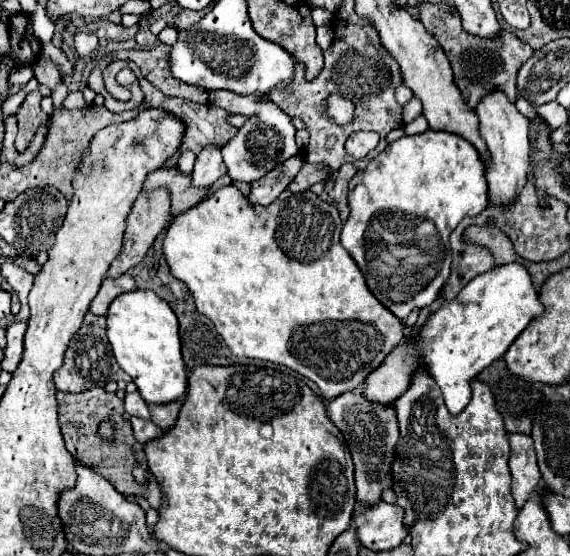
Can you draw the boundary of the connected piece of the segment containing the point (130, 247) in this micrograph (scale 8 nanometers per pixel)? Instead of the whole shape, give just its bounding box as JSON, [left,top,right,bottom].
[108,190,172,278]

